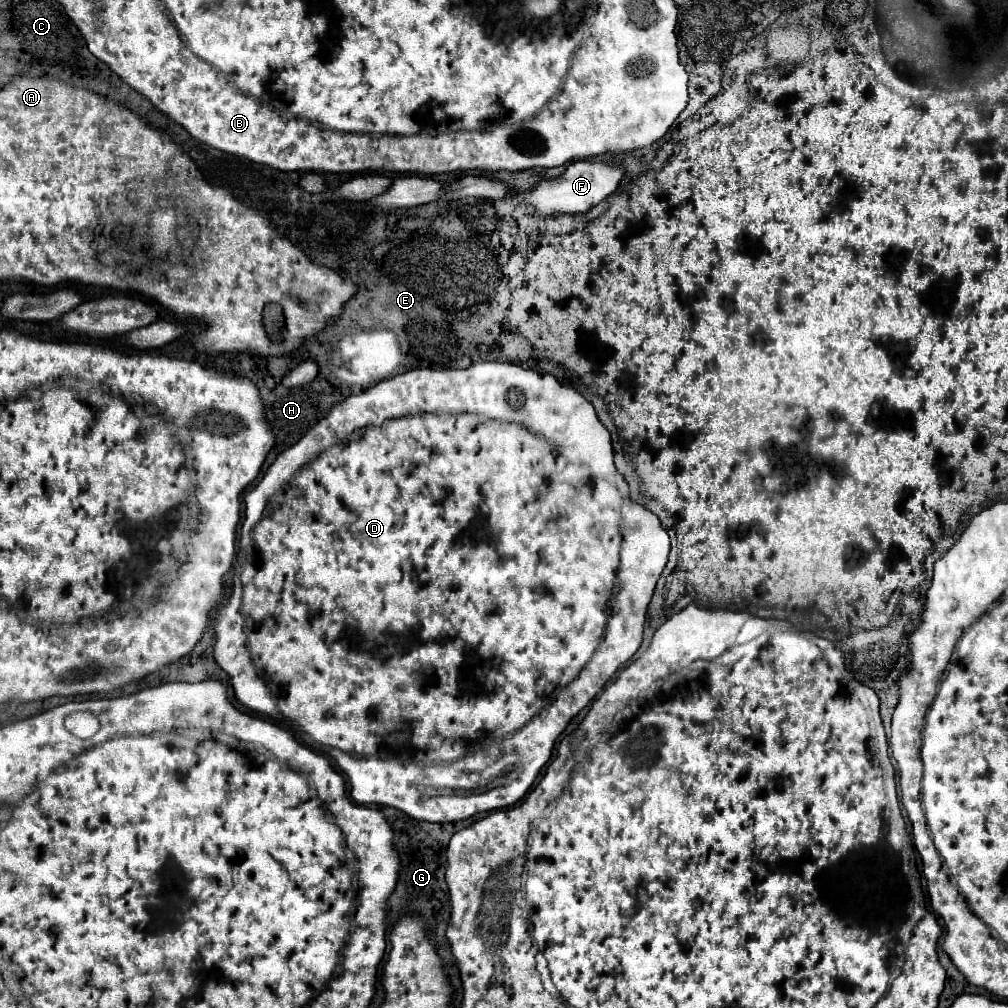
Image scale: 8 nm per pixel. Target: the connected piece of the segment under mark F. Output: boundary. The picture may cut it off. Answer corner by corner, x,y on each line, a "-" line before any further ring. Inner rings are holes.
576,161
560,177
540,181
528,195
526,203
536,207
542,215
552,213
584,213
602,199
606,199
622,181
624,167
622,163
612,161

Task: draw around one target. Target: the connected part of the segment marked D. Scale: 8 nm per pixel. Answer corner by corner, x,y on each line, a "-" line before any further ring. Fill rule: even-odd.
512,337
512,347
514,347
514,351
516,351
516,361
485,361
485,362
477,362
472,365
472,367
468,367
468,369
432,369
432,367
417,367
412,369
412,371
406,371
406,373
402,373
402,375
396,375
396,377
392,377
392,379
384,379
384,381
380,381
380,383
376,383
374,387
370,387
370,389
366,389
366,391
362,391
360,395
350,395
348,399
344,399
344,401
340,401
340,403
336,403
336,405
332,405
332,409
328,411
328,415
324,417
324,419
320,419
298,443
294,443
292,447
288,447
286,451
282,451
282,453
278,453
278,457
274,459
274,463
266,469
266,473
264,473
264,477
252,487
252,489
248,489
246,491
246,495
244,495
244,521
242,521
242,527
240,527
240,538
239,538
239,553
236,556
236,562
233,567
232,576
232,589
230,589
230,595
228,595
228,599
224,601
224,603
220,603
218,605
218,609
216,609
216,615
214,615
214,621
212,621
212,627
214,627
214,635
216,635
216,643
214,643
214,659
216,659
216,663
230,675
230,679
232,679
232,687
234,687
234,695
236,695
236,699
246,707
246,709
250,709
250,711
256,711
256,713
260,713
260,715
266,715
266,717
280,717
280,713
286,717
286,719
290,719
290,721
294,721
298,727
302,727
306,733
312,733
312,737
318,741
318,743
322,743
322,745
328,745
326,749
324,749
324,753
328,753
332,759
334,759
334,763
336,763
336,767
340,769
340,771
344,771
346,773
346,777
348,777
348,783
350,783
350,795
352,795
352,799
356,801
356,803
360,803
360,805
386,805
386,807
394,807
394,809
398,809
398,811
402,811
402,813
406,813
408,817
412,817
412,819
416,819
416,821
428,821
428,823
448,823
448,821
460,821
460,819
468,819
468,817
472,817
472,815
478,815
478,813
488,813
488,811
496,811
496,809
504,809
504,807
512,807
514,803
518,803
526,793
528,793
528,789
532,787
532,783
534,783
534,779
538,777
538,773
540,773
540,769
548,763
548,759
552,757
552,749
554,749
554,741
558,739
558,735
566,729
566,725
570,723
570,719
572,717
576,717
602,689
604,689
604,685
614,677
614,673
638,651
638,647
640,647
640,643
642,643
642,631
644,631
644,621
646,621
646,609
648,609
648,603
650,603
650,599
652,599
652,593
654,593
654,587
656,587
656,581
658,581
658,577
660,577
660,573
662,573
662,569
666,567
666,563
668,563
668,553
670,553
670,537
668,537
668,533
666,533
666,529
664,529
664,525
660,523
660,519
652,513
652,511
648,511
646,507
642,507
642,505
638,505
638,503
634,503
634,501
630,501
630,499
626,499
626,503
622,505
622,497
620,497
620,493
622,495
628,495
628,483
624,481
624,477
616,471
616,467
614,467
614,459
612,459
612,443
610,443
610,433
608,433
608,429
600,423
600,419
598,419
598,415
596,415
596,411
594,411
594,407
592,407
592,403
590,401
586,401
576,389
572,389
570,385
564,385
564,383
560,383
555,376
559,379
569,381
569,378
566,374
565,369
558,365
558,363
554,363
554,361
550,361
550,359
542,359
540,363
536,363
536,367
534,369
528,369
530,367
530,361
536,361
534,359
534,355
532,355
532,347
526,347
526,345
518,345
516,347
516,343
514,343
514,337
-
610,475
614,475
614,479
616,479
616,485
614,483
608,483
606,479
610,479
-
292,477
292,483
290,483
290,487
292,489
288,489
286,491
286,499
282,501
282,505
278,505
278,507
270,507
268,511
266,511
266,505
268,505
268,499
278,491
278,489
282,489
286,483
288,483
288,479
-
446,499
448,501
452,501
454,505
452,507
446,507
-
494,511
498,511
502,517
498,517
498,533
496,533
496,529
492,529
492,519
490,519
490,515
494,513
-
292,601
304,601
306,605
304,605
304,613
302,613
302,609
298,609
296,605
292,605
-
508,733
514,733
510,739
506,739
506,741
502,741
502,743
494,743
490,749
486,749
486,751
482,751
482,753
478,753
478,755
474,755
474,757
466,757
470,751
474,751
474,747
476,745
480,745
480,743
484,743
484,741
494,741
494,739
502,739
502,737
506,737
-
374,755
378,755
378,757
394,757
394,759
398,759
398,761
412,761
412,763
424,763
424,765
430,765
430,767
420,767
418,765
418,771
420,771
420,775
424,777
424,785
428,785
430,789
438,789
438,797
426,797
426,799
422,799
422,795
420,795
420,791
418,791
418,787
414,785
414,781
412,781
412,777
410,777
410,771
408,771
408,767
404,767
404,765
400,765
400,763
396,763
396,761
386,761
386,759
364,759
364,757
374,757
-
504,765
506,767
510,767
512,765
512,769
510,769
510,783
508,785
504,785

